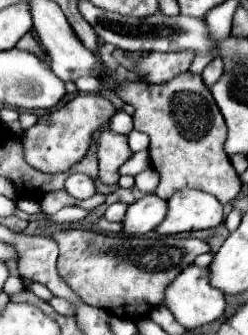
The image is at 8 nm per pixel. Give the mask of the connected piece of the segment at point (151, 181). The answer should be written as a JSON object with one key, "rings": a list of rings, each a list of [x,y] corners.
{"rings":[[[149,168],[149,170],[145,170],[145,172],[135,176],[135,186],[141,192],[153,192],[157,184],[159,184],[159,174],[157,174],[155,168]]]}

